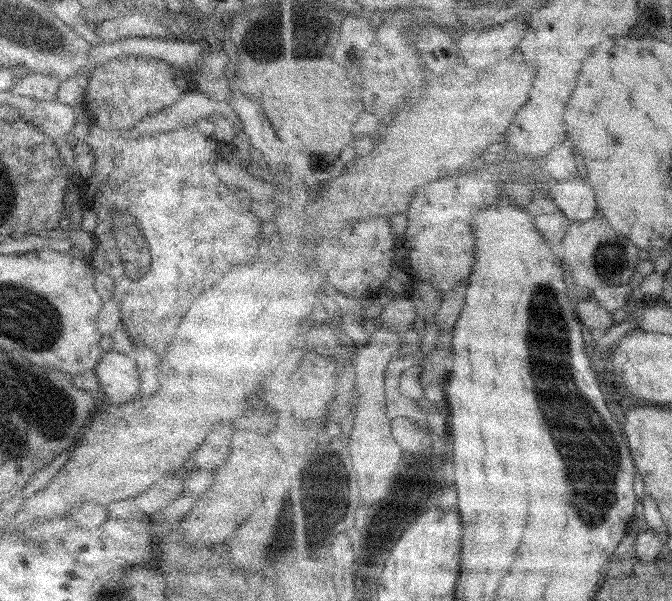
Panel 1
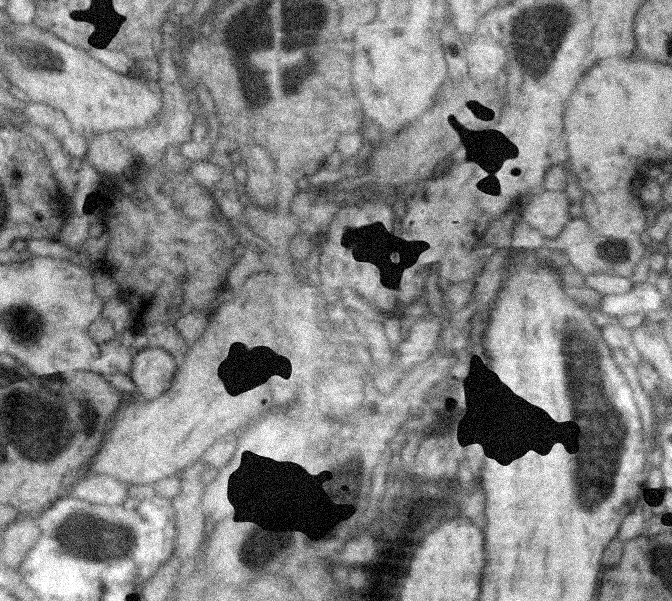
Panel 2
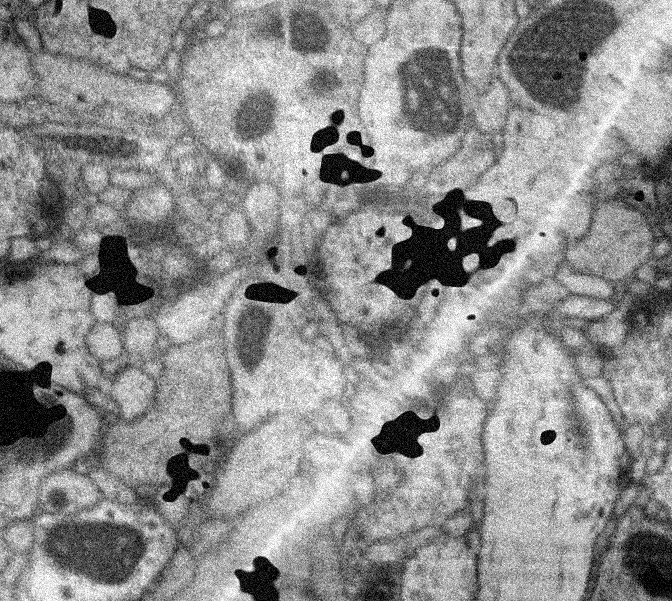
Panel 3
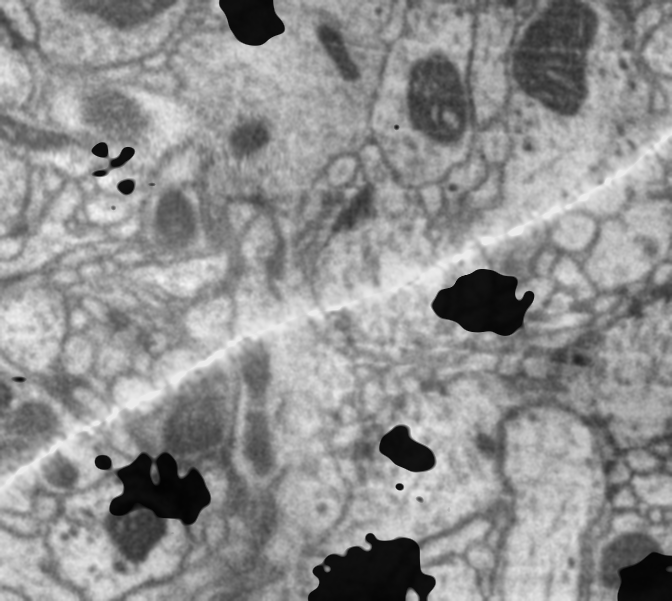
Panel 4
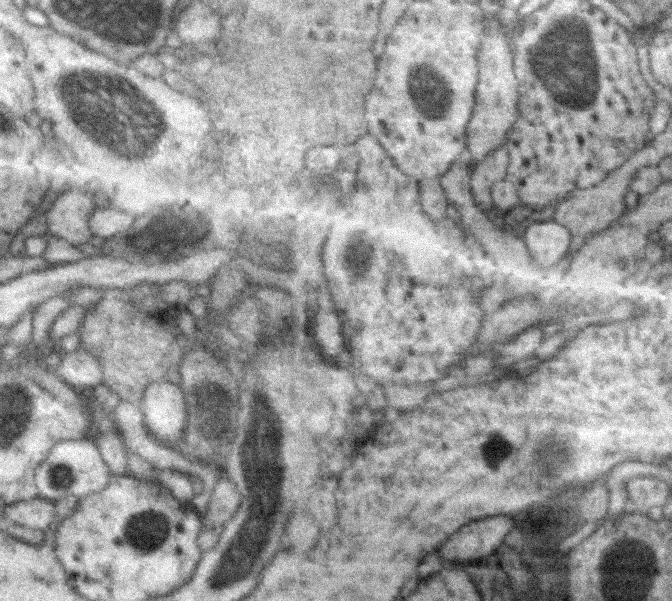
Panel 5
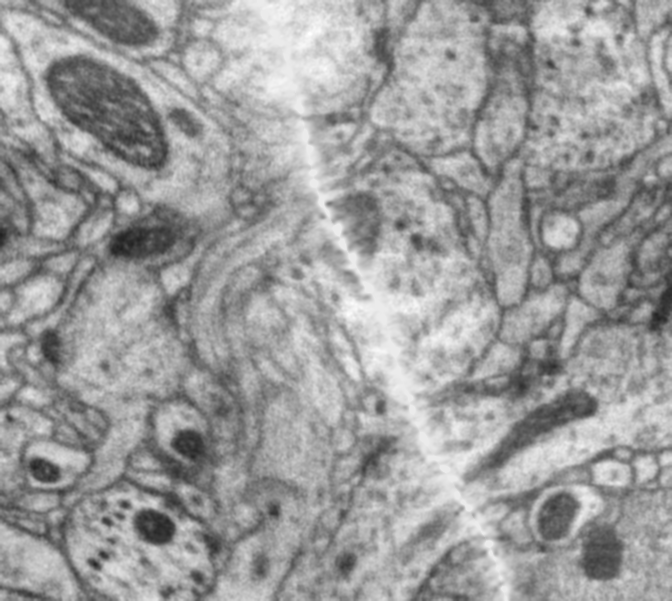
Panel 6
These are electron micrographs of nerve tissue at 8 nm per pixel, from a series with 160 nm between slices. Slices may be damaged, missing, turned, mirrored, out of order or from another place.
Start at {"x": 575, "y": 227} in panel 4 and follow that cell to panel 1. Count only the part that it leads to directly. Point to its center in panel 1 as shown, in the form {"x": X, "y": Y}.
{"x": 576, "y": 199}

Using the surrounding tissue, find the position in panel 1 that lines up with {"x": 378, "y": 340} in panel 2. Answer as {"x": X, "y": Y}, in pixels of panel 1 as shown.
{"x": 360, "y": 333}

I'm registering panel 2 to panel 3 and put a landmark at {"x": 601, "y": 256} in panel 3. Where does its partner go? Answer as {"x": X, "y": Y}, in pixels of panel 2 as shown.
{"x": 604, "y": 255}

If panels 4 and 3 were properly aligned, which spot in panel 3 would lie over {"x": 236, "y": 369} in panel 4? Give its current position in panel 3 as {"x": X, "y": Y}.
{"x": 225, "y": 383}

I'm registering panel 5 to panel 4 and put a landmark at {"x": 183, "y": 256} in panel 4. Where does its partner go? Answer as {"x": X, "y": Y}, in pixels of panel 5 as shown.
{"x": 201, "y": 241}

